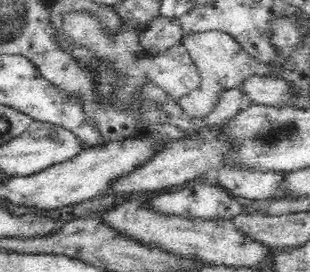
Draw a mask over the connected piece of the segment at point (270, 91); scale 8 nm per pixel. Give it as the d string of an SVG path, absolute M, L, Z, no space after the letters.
M251 76L239 87L243 96L250 97L253 104L264 106L282 106L288 99L291 89L286 81L270 76Z

